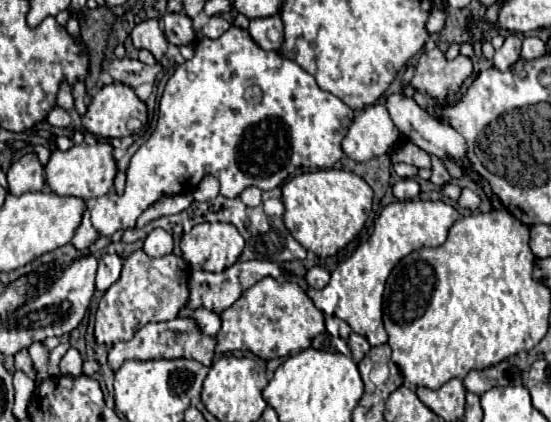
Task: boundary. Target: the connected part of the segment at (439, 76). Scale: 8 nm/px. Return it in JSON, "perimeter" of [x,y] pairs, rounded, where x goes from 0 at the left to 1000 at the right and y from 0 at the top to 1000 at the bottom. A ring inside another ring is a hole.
{"perimeter":[[[786,114],[764,128],[753,156],[753,185],[744,201],[782,232],[804,237],[811,227],[829,223],[837,199],[855,180],[855,171],[855,137],[833,128],[829,137],[815,142],[804,118]]]}

